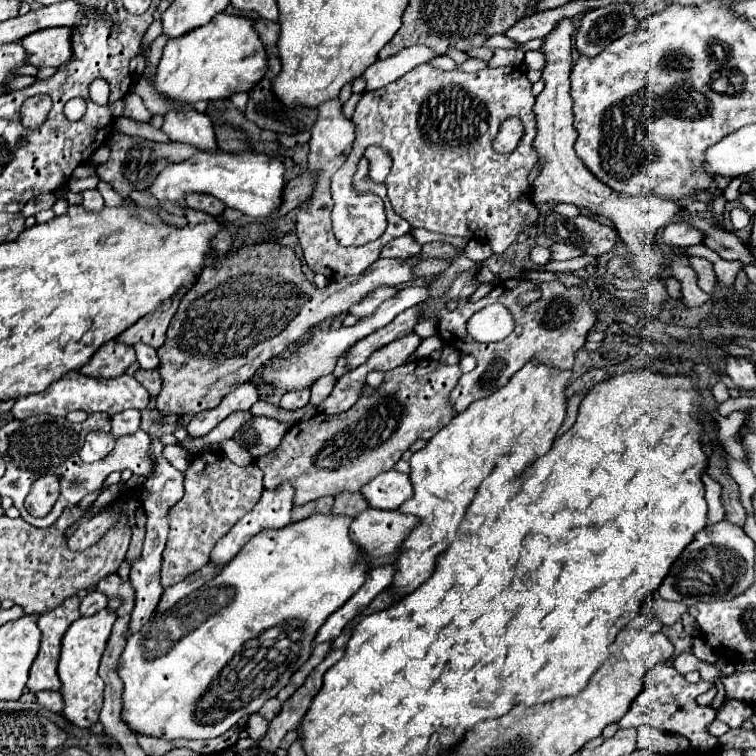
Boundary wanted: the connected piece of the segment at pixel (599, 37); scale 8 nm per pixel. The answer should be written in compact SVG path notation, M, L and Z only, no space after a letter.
M612 3L588 11L574 33L574 49L580 55L596 57L606 45L634 31L638 21L632 17L632 5Z

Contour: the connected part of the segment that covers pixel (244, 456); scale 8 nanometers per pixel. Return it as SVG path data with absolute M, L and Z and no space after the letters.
M232 439L222 441L220 445L222 445L224 453L228 453L228 459L230 459L232 463L240 465L240 467L246 467L248 463L252 463L252 461L254 461L254 457L252 457L252 455L250 455L246 449L242 449L240 445L236 445Z

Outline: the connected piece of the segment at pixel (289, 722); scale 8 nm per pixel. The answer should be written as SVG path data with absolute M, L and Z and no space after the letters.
M332 649L328 653L328 657L316 667L312 669L312 673L308 675L308 679L304 681L304 685L282 705L282 711L270 721L268 725L268 731L266 731L266 737L260 741L260 747L264 747L266 751L276 751L282 737L296 729L298 723L302 721L304 713L308 711L308 705L312 703L312 697L320 691L322 687L322 675L336 663L342 659L342 649Z

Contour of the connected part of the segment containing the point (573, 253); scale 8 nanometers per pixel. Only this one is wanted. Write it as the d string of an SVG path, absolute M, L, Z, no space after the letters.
M554 243L550 247L550 251L552 251L552 259L558 259L558 261L574 259L574 257L584 255L584 251L580 251L578 247L570 247L570 245L564 245L564 243Z

